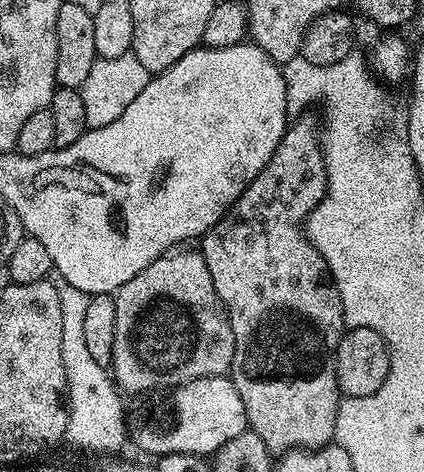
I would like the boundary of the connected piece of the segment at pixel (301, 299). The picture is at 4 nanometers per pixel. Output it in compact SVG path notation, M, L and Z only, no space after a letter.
M303 113L288 126L273 157L243 191L243 196L223 214L221 221L201 236L201 254L209 265L213 289L223 302L233 329L233 361L229 378L241 393L248 428L265 441L273 453L328 446L334 440L341 396L335 376L335 351L345 330L343 306L327 270L327 262L307 240L303 226L311 210L327 194L321 123Z

